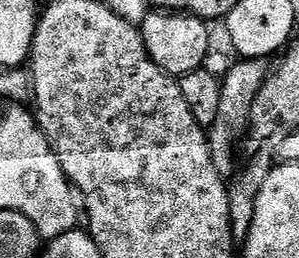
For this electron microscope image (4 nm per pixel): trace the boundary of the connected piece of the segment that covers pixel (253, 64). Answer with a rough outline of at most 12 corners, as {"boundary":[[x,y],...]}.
{"boundary":[[267,58],[236,61],[222,75],[218,118],[207,128],[214,169],[238,171]]}

